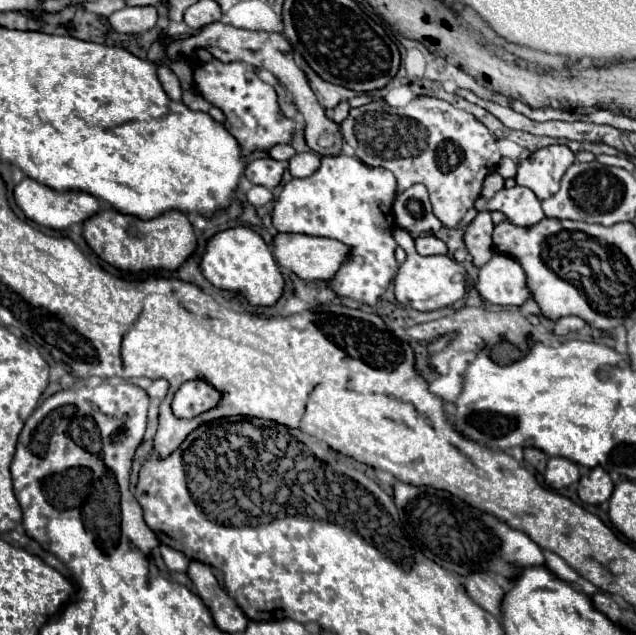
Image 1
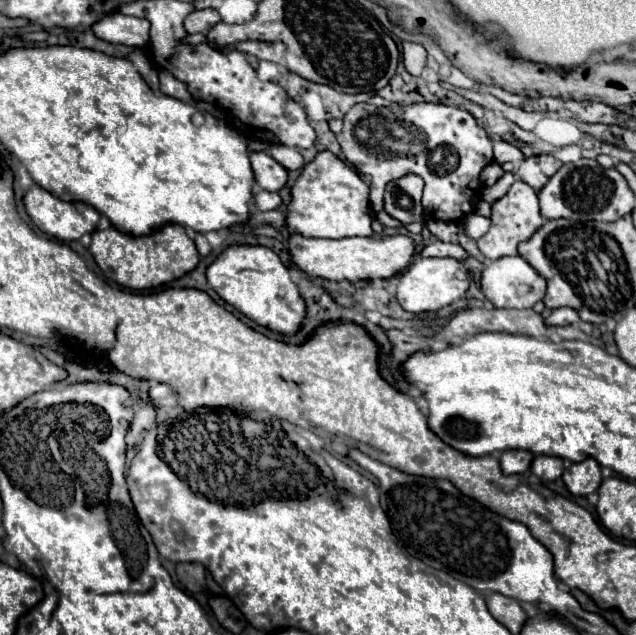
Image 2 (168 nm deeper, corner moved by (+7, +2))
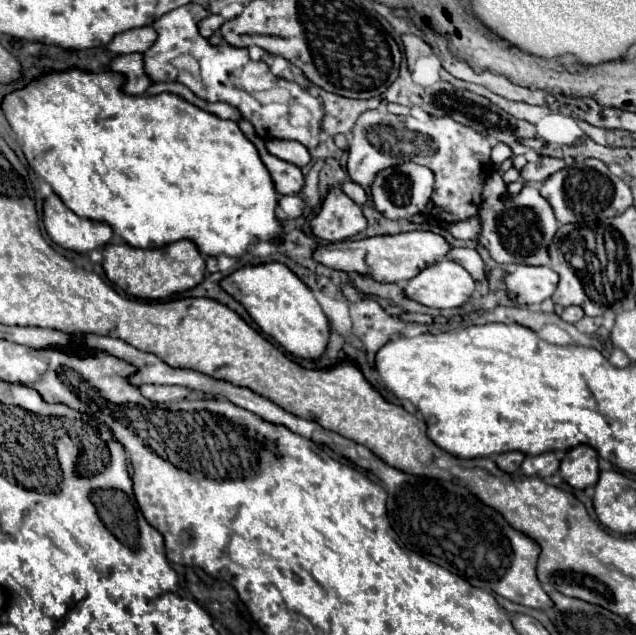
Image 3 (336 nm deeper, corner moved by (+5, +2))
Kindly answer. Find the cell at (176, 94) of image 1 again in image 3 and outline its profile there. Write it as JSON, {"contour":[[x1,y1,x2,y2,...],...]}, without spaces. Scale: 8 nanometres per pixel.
{"contour":[[142,54,116,56,110,62,108,70,124,76,124,84,122,84,122,92,124,94,142,96,150,86,150,80,146,80,146,72,142,68]]}

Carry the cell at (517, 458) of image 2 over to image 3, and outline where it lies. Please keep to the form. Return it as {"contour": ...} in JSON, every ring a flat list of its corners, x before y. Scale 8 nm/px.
{"contour":[[504,452,504,454,498,454,494,458,496,466,502,468,504,472,516,472,520,468,522,460,524,460,524,454,522,452]]}

